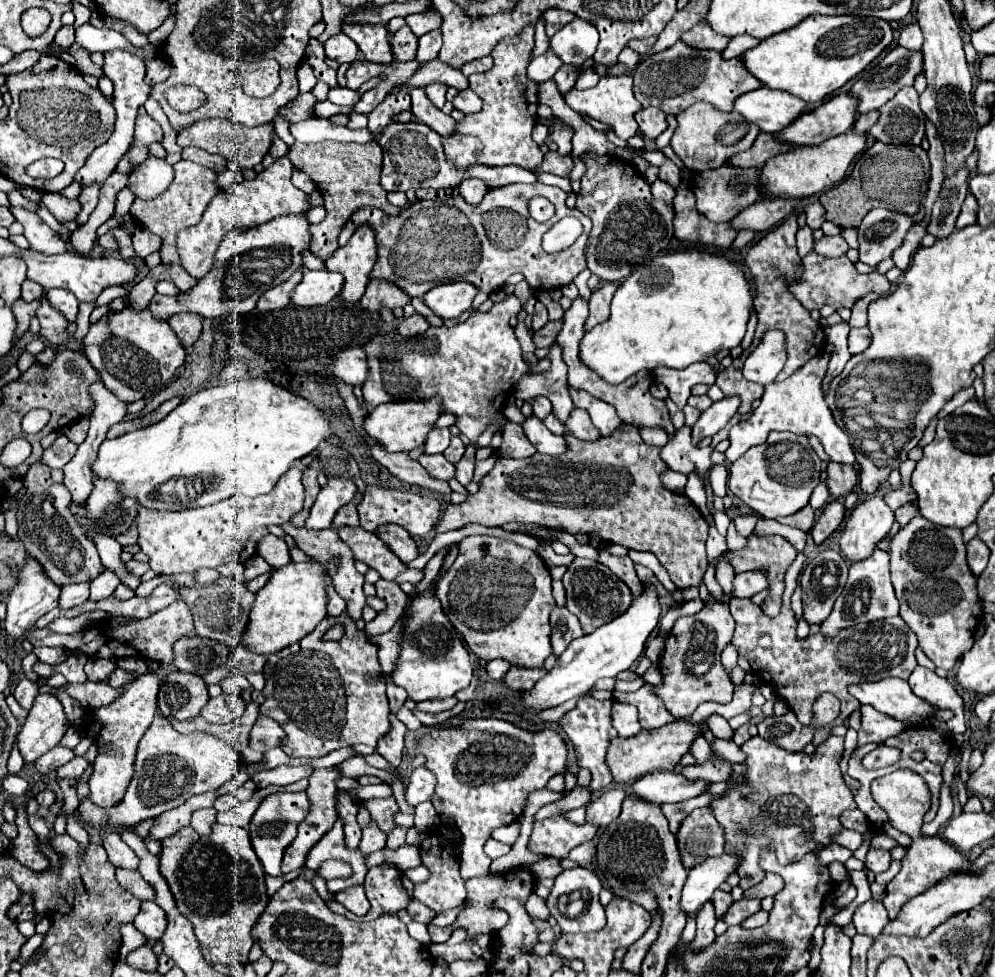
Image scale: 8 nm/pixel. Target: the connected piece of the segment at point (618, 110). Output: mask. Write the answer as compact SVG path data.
M620 75L620 77L602 77L600 83L592 89L586 89L586 91L578 91L578 89L572 89L564 95L566 103L582 113L582 115L588 115L596 121L602 121L606 125L610 125L614 129L614 133L620 137L620 139L630 139L632 135L638 133L638 125L634 121L634 115L642 109L642 105L636 101L634 93L632 93L632 75Z

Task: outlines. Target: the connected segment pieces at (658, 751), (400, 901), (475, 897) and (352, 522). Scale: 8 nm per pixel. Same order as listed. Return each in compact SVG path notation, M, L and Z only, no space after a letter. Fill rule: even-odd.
M676 719L676 723L668 723L660 729L652 729L652 731L642 729L636 737L612 739L608 755L606 755L606 763L614 775L614 781L616 783L632 783L652 771L672 771L680 763L680 759L690 751L692 741L698 735L702 735L702 731L704 731L702 727L706 723L708 723L706 719L702 719L698 723L692 723L690 719Z
M386 865L368 869L364 891L370 901L370 911L362 921L372 921L382 913L398 913L410 901L410 893L404 889L404 871Z
M514 867L514 869L508 869L506 873L500 873L500 875L484 875L484 877L474 877L474 879L468 879L466 881L466 889L468 889L468 907L458 915L458 919L454 921L454 925L450 927L428 927L430 931L430 937L432 937L432 943L446 943L452 935L454 929L466 929L468 933L468 941L472 941L476 935L480 933L496 933L500 931L509 920L509 915L503 909L496 909L494 907L494 901L498 897L514 897L518 901L526 901L530 897L530 893L534 891L536 887L536 877L534 873L528 869L528 867Z
M354 499L350 501L348 505L344 505L340 511L336 511L336 517L332 521L332 529L338 529L338 527L356 527L358 525L358 513L356 513L356 505L360 503L360 499Z

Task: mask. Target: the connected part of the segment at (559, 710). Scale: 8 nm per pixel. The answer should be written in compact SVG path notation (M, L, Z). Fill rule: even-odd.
M572 699L572 701L566 701L566 703L554 707L554 709L542 711L542 713L538 715L538 721L546 721L546 723L556 723L556 721L560 721L560 717L562 717L568 709L572 709L572 707L576 705L576 701L578 701L578 699Z

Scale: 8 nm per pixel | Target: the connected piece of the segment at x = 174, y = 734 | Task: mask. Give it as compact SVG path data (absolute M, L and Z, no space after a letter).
M156 715L152 725L140 739L134 763L134 777L120 805L112 809L98 809L90 799L84 799L82 805L78 807L78 817L86 825L96 825L102 829L130 827L150 817L158 817L164 811L170 811L186 803L194 795L218 789L220 785L228 783L238 769L240 769L240 753L226 741L206 731L194 731L182 735L172 727L172 723L166 717Z

